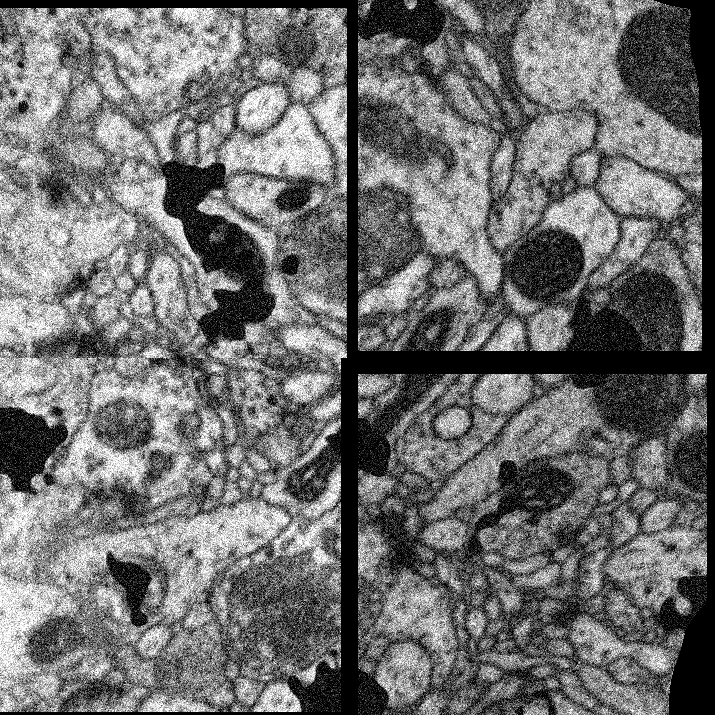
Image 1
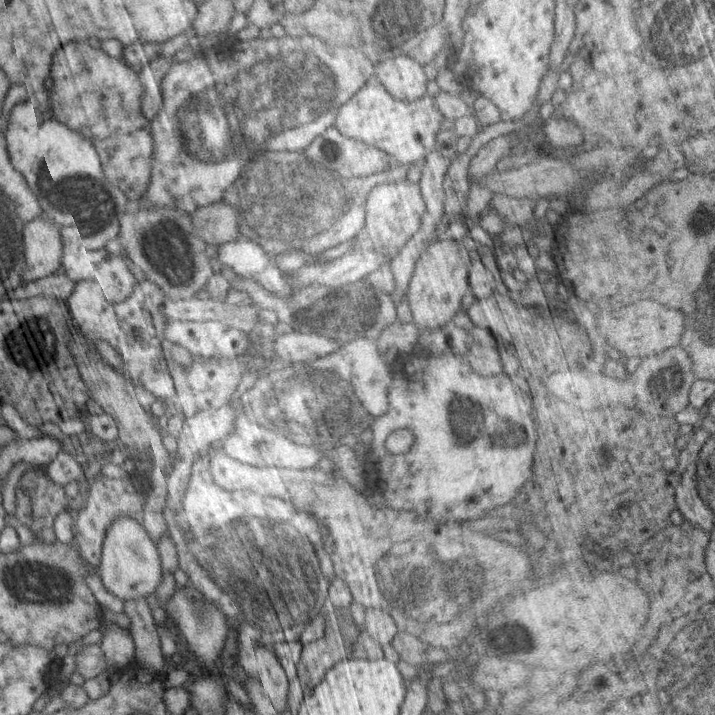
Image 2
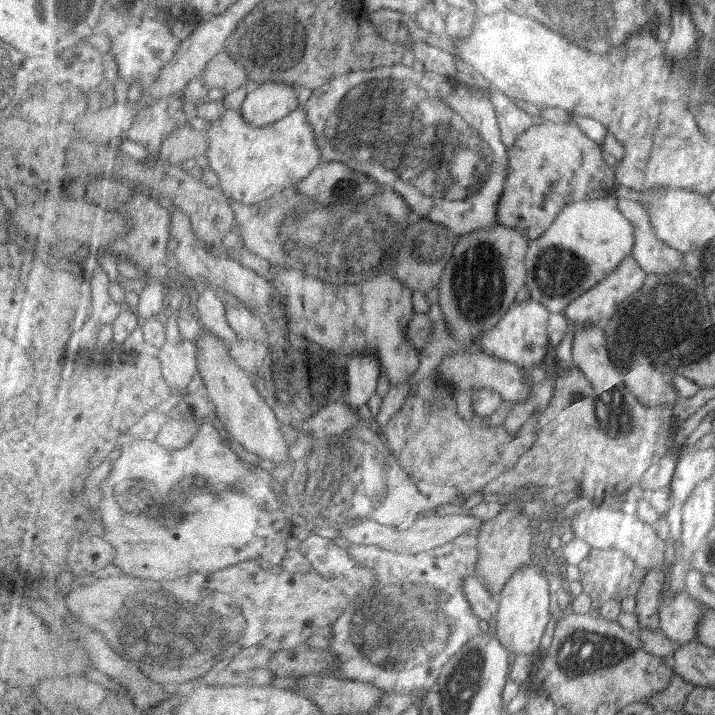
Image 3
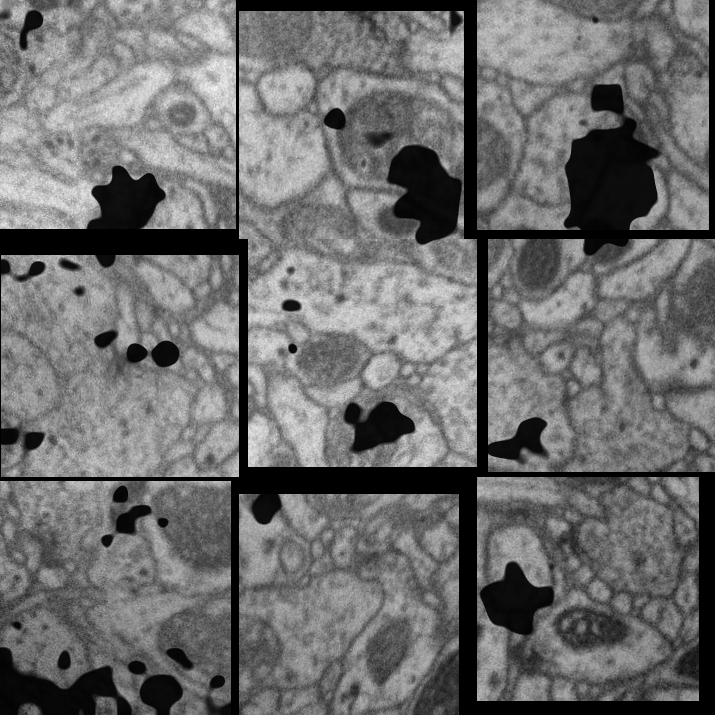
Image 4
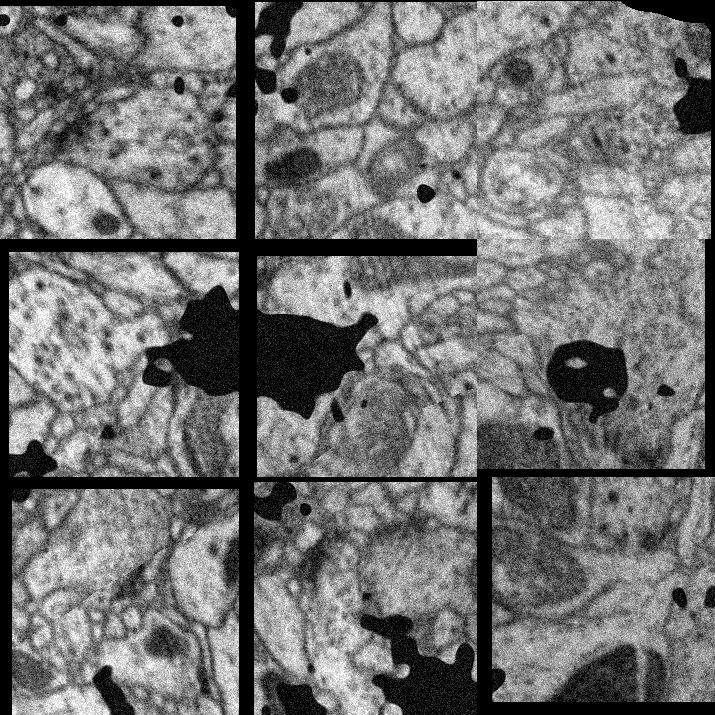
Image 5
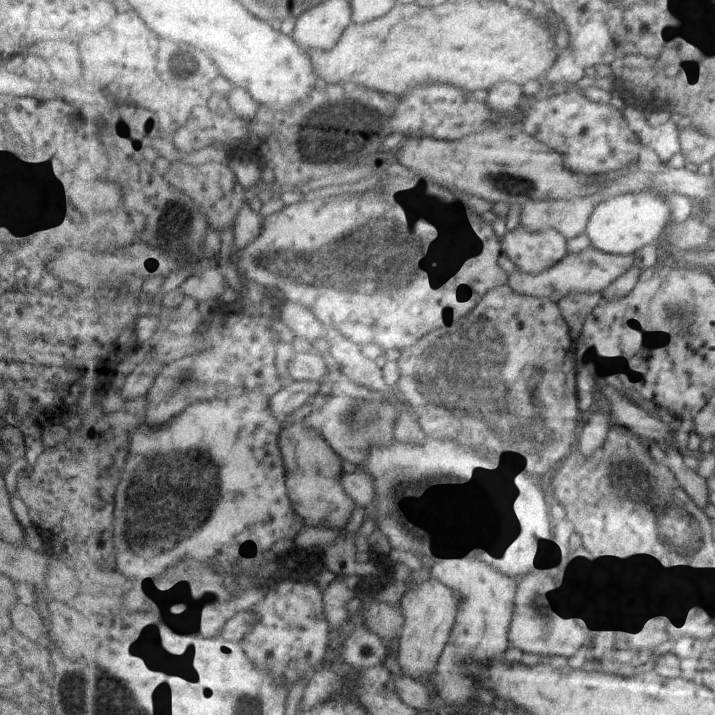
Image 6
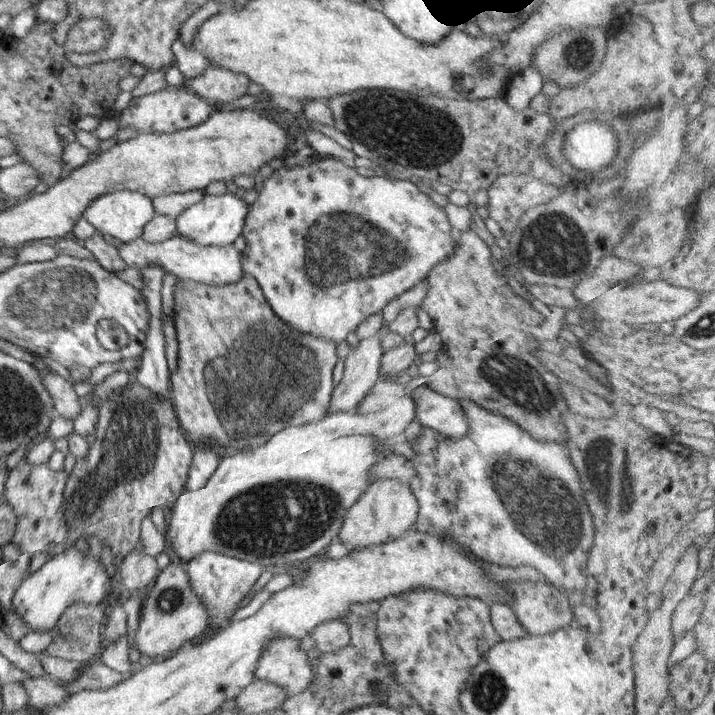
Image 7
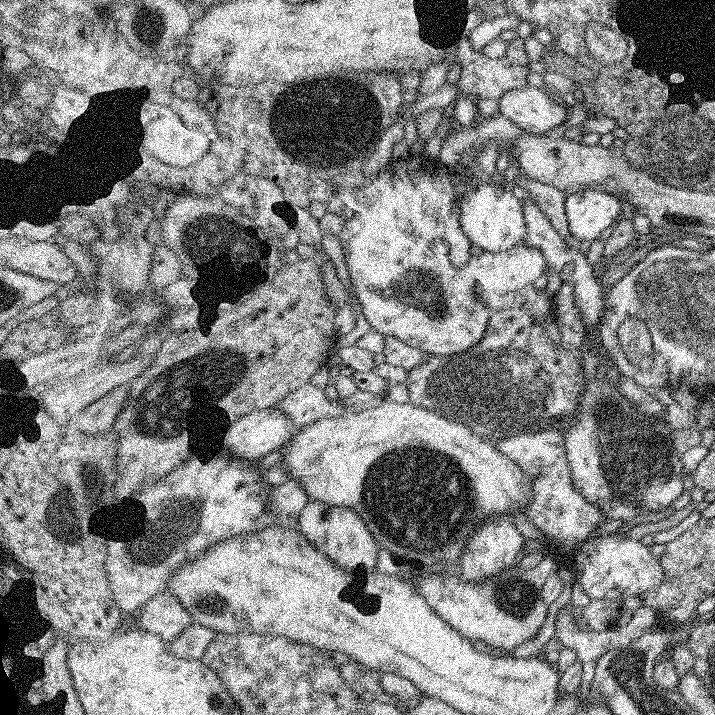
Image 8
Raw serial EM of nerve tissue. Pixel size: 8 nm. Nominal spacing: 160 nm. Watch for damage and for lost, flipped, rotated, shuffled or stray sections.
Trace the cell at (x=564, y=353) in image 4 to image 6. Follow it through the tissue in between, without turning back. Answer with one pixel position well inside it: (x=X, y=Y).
(x=680, y=334)

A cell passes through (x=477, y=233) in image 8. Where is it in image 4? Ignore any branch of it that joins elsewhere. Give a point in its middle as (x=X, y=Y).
(x=577, y=298)

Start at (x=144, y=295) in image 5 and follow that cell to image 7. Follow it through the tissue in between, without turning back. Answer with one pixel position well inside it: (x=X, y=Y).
(x=185, y=261)

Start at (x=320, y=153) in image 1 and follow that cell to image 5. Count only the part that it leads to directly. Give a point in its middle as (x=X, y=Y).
(x=437, y=80)

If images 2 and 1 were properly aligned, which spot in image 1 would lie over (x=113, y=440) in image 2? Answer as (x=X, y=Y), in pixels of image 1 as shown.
(x=435, y=550)

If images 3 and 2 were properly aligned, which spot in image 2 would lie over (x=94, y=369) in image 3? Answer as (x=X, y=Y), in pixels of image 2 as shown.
(x=560, y=315)

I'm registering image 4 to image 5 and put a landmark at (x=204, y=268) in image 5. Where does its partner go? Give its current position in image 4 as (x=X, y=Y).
(x=555, y=277)

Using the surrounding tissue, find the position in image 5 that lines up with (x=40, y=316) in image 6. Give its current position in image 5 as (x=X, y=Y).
(x=655, y=318)

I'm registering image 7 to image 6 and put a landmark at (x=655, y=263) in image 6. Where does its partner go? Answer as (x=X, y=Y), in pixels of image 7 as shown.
(x=82, y=248)

